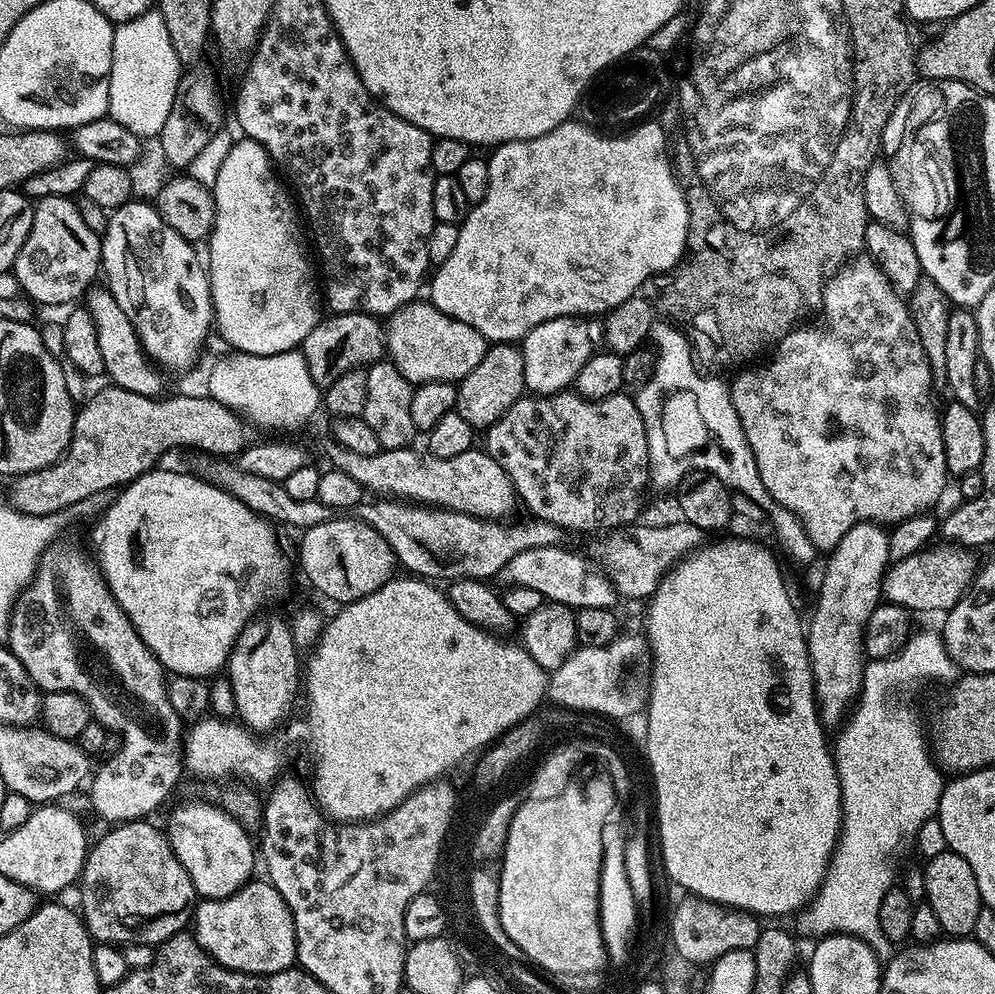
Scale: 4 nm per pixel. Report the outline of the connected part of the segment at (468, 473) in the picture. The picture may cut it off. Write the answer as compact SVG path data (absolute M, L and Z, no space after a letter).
M412 446L385 448L369 456L344 452L342 468L369 493L414 498L416 500L413 501L423 505L441 506L450 512L464 512L480 520L503 521L504 516L518 508L518 497L506 470L502 470L495 456L489 456L487 451L480 449L479 452L479 447L473 446L466 454L457 454L454 458L438 458L423 451L415 452L414 449Z

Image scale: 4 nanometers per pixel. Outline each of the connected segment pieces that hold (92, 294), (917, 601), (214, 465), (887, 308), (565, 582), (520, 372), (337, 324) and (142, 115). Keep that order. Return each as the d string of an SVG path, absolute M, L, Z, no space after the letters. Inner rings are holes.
M93 286L86 293L86 307L98 334L98 350L102 354L103 375L109 376L111 383L122 390L130 390L134 394L142 394L153 398L159 397L160 380L155 376L144 348L140 344L138 334L130 322L130 318L118 306L114 294L106 286Z
M957 542L944 543L946 544L933 543L923 548L921 552L910 554L910 558L895 561L884 573L883 599L889 604L907 608L912 614L917 614L916 612L944 614L949 608L953 608L976 579L978 563L976 564L976 552L971 547Z
M209 454L192 455L194 456L189 458L189 466L187 465L187 467L195 475L206 481L207 484L213 484L218 490L238 498L238 502L250 506L250 510L254 510L260 516L275 522L277 525L289 524L292 528L303 530L333 519L333 508L326 506L321 500L315 499L301 502L299 498L286 494L281 481L262 478L259 474L250 474L250 470L242 470L235 459Z
M860 258L849 259L825 279L822 301L824 321L817 328L812 324L806 325L807 323L793 328L771 349L772 357L765 364L756 364L753 368L738 373L736 381L731 381L730 384L732 405L742 422L744 437L756 459L762 486L766 486L766 490L770 490L770 494L778 503L786 506L786 510L790 510L800 519L810 542L814 542L814 546L824 554L831 553L846 534L846 530L850 530L855 524L895 526L904 520L925 515L939 502L944 487L947 486L948 480L950 481L940 425L942 412L939 407L936 409L936 396L932 393L932 363L928 360L918 330L912 321L912 314L908 311L907 299L897 291L883 270L876 265L875 260L856 259Z
M553 546L550 548L535 548L534 550L522 550L520 554L514 554L506 562L503 571L503 578L512 586L530 586L530 590L538 590L545 593L547 599L552 602L564 602L569 598L568 592L576 588L580 580L580 608L612 608L617 603L618 597L611 581L597 567L591 568L584 564L579 568L576 560L564 549L564 546Z
M496 342L489 347L487 354L456 384L456 406L454 411L462 414L470 422L473 430L487 430L492 424L514 406L525 395L524 354L515 343Z
M337 312L321 318L306 334L302 345L306 370L320 390L328 388L350 368L375 364L385 359L386 345L382 335L382 324L367 312Z
M145 14L139 20L116 24L112 34L112 69L108 75L108 116L126 126L136 136L155 137L170 114L170 106L174 106L174 94L180 85L181 75L181 62L171 45L170 34L160 18Z

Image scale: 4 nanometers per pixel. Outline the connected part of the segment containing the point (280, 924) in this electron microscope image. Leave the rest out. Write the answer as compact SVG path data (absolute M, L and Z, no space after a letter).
M264 878L249 880L224 900L201 899L194 908L194 935L216 963L235 972L269 976L297 963L294 918L282 894Z

